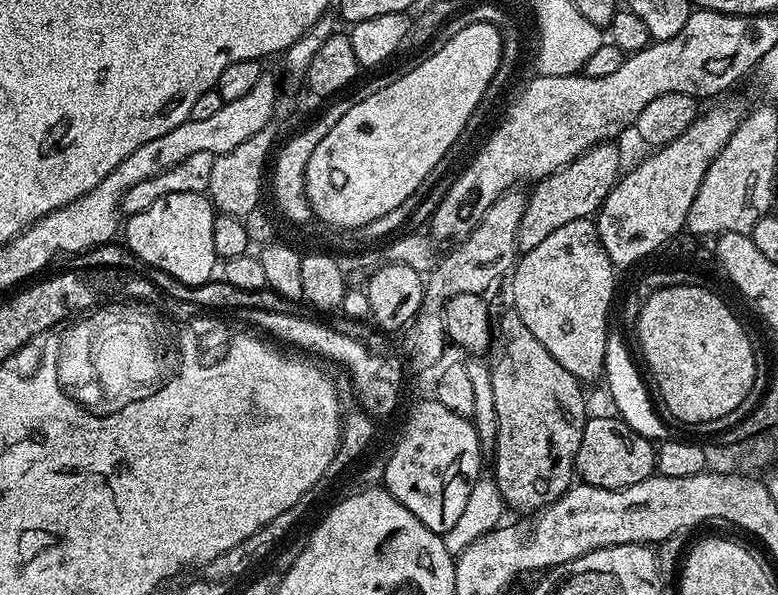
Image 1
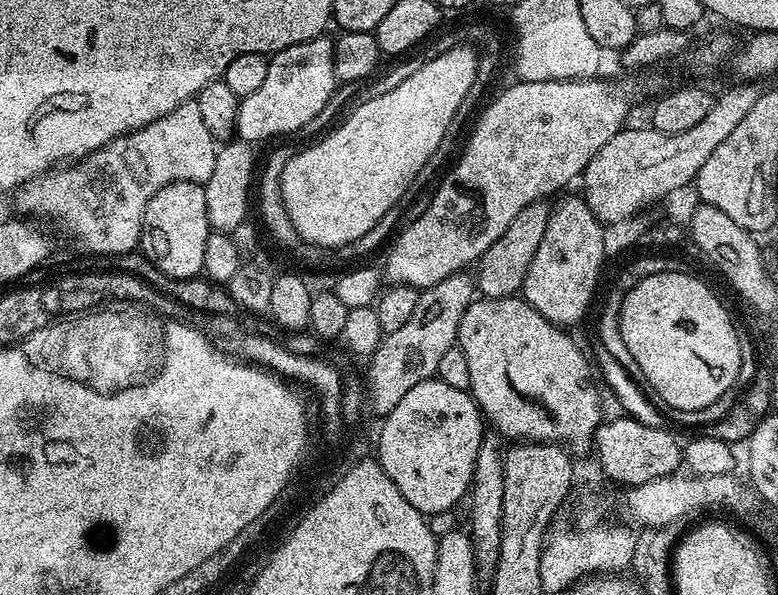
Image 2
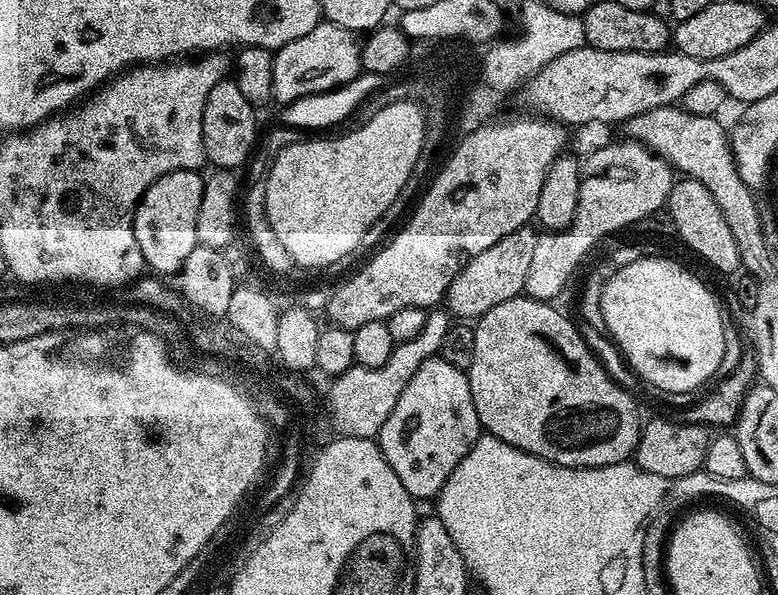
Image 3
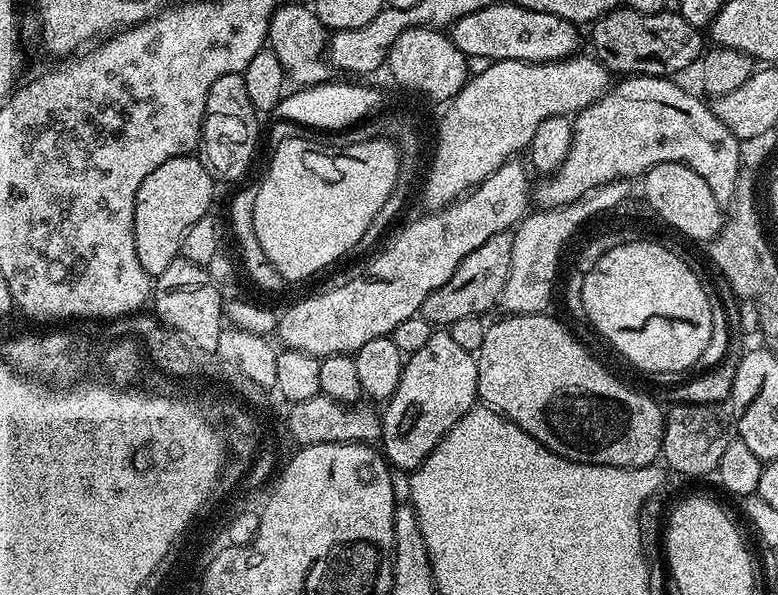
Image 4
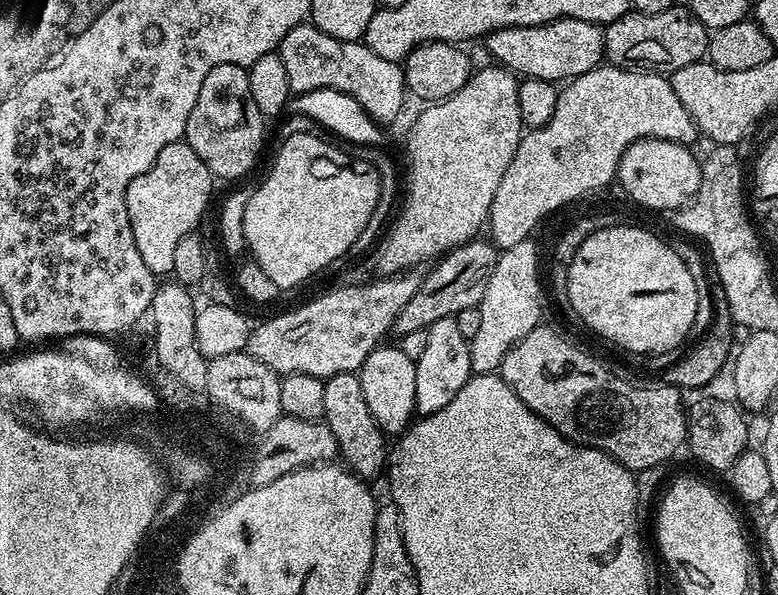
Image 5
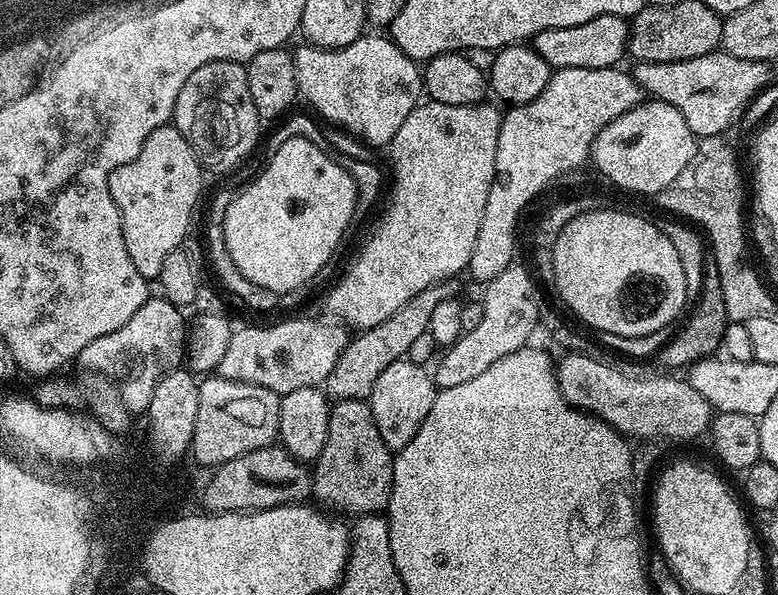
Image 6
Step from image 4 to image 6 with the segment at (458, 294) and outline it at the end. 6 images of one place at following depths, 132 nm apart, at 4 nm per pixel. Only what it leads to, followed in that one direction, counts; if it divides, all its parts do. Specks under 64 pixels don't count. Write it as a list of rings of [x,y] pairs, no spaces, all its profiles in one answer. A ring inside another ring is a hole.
[[[451,283],[435,284],[422,294],[414,294],[402,310],[394,310],[386,322],[378,322],[378,326],[370,326],[357,331],[348,341],[348,345],[342,350],[338,362],[334,362],[334,370],[324,379],[322,388],[333,401],[338,400],[368,400],[372,395],[374,382],[378,380],[378,374],[390,366],[390,362],[398,362],[405,359],[410,346],[421,334],[428,331],[430,317],[434,306],[438,302],[449,299],[453,295]]]

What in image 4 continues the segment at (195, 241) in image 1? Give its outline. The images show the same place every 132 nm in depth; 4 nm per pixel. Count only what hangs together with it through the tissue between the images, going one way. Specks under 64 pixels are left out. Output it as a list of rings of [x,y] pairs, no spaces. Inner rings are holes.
[[[192,154],[170,158],[162,162],[158,170],[146,174],[142,186],[138,186],[134,206],[134,246],[138,254],[138,262],[142,262],[142,270],[146,270],[149,277],[160,276],[162,270],[166,270],[166,266],[170,266],[170,262],[174,262],[181,255],[180,247],[190,226],[194,226],[194,222],[198,222],[203,216],[209,215],[208,207],[212,204],[212,195],[216,192],[215,186],[217,187],[208,165],[203,159]]]

